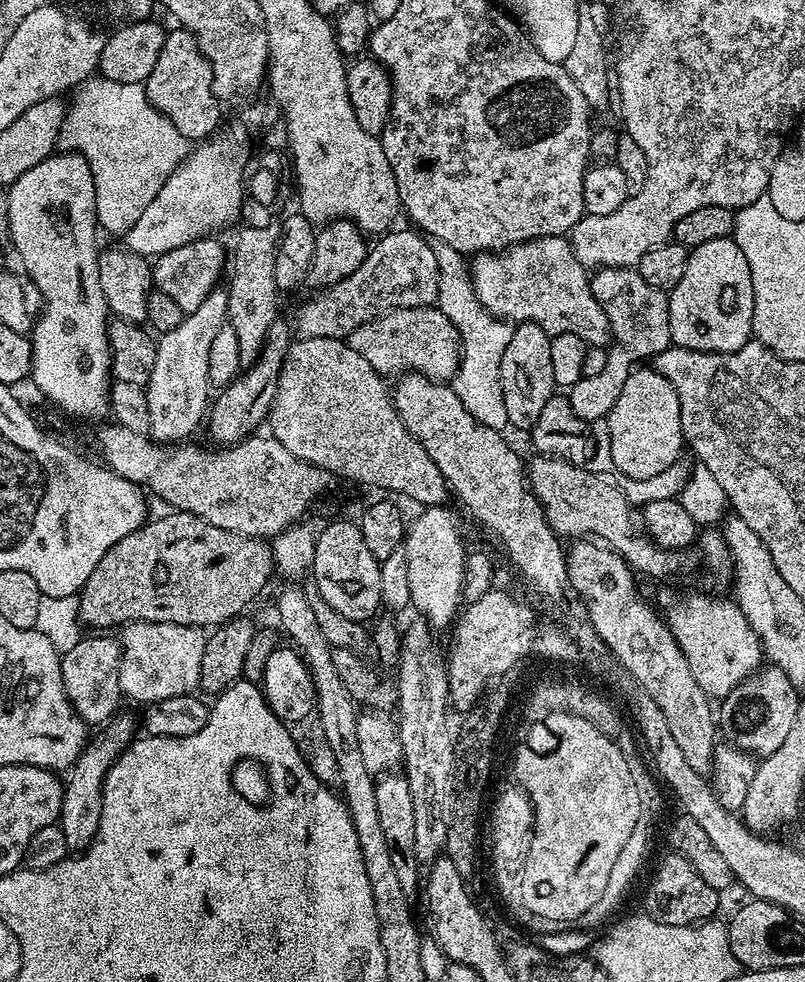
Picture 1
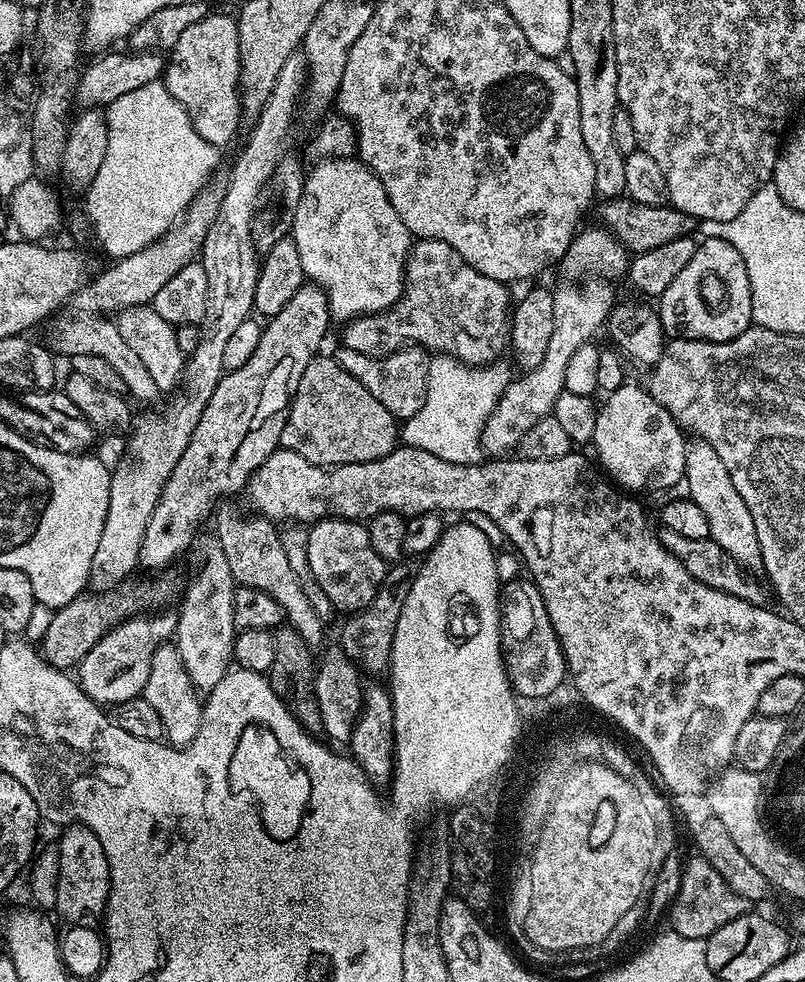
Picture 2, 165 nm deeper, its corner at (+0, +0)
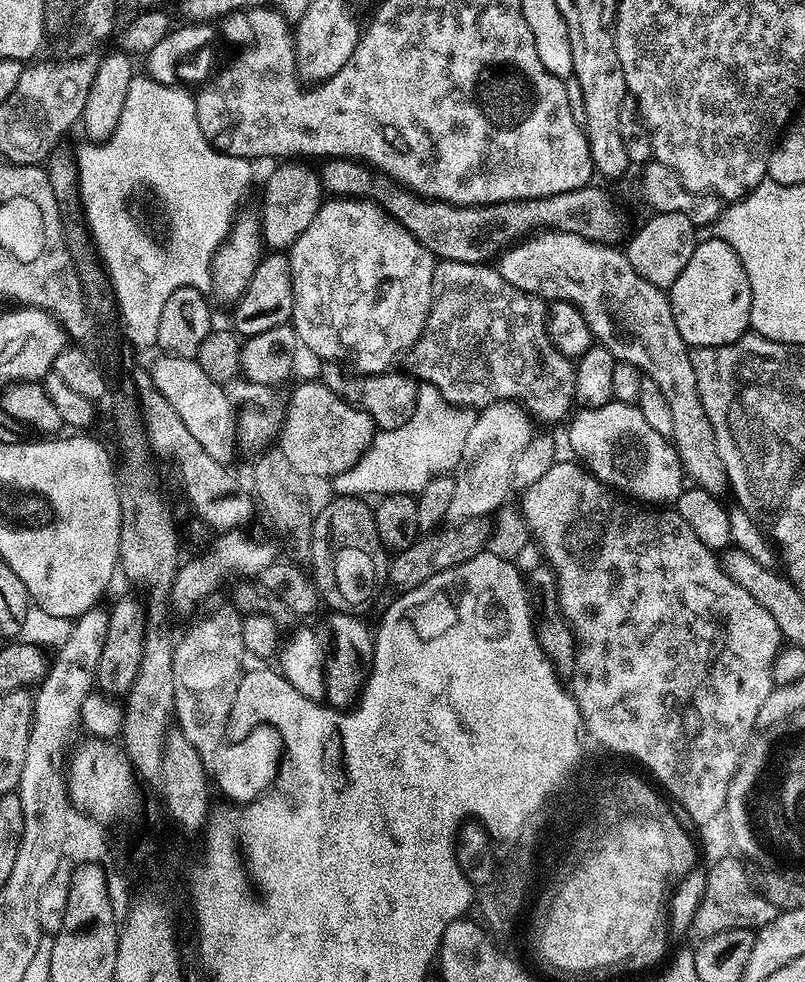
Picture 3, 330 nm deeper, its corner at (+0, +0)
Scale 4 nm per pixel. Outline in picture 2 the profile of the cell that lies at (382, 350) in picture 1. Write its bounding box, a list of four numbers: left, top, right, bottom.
[334,346,430,421]

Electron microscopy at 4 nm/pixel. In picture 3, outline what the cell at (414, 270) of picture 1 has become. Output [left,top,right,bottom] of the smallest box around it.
[406,260,576,424]

